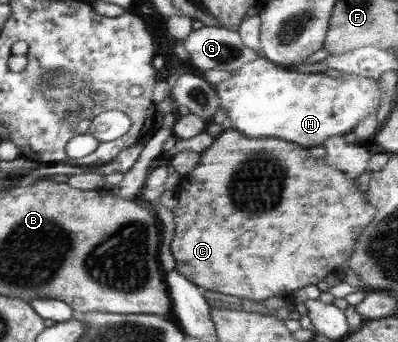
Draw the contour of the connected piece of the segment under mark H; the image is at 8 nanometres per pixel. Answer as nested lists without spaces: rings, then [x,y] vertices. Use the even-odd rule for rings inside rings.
[[[260,55],[235,70],[233,77],[216,87],[229,127],[251,139],[275,137],[310,148],[322,146],[331,136],[353,133],[359,121],[375,115],[381,99],[379,83],[373,78],[341,72],[339,79],[326,73],[296,73]]]

